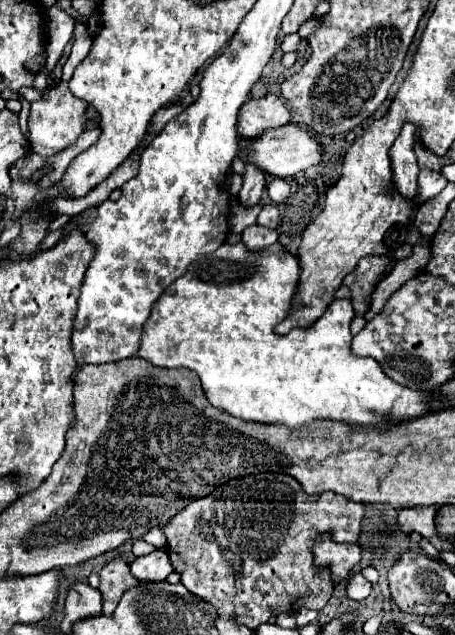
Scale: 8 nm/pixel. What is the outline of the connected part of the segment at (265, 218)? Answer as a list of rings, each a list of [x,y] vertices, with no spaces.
[[[265,204],[257,216],[257,224],[267,228],[275,228],[277,220],[279,220],[279,208],[275,204]]]

